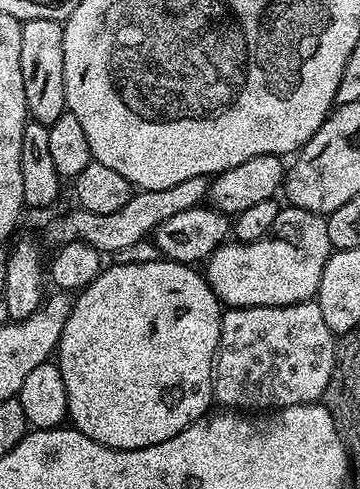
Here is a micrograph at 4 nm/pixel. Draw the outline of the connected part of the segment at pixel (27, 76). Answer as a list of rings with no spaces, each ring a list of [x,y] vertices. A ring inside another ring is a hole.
[[[33,18],[22,21],[22,25],[21,78],[25,82],[27,114],[34,123],[50,126],[67,111],[63,24],[53,18]]]

